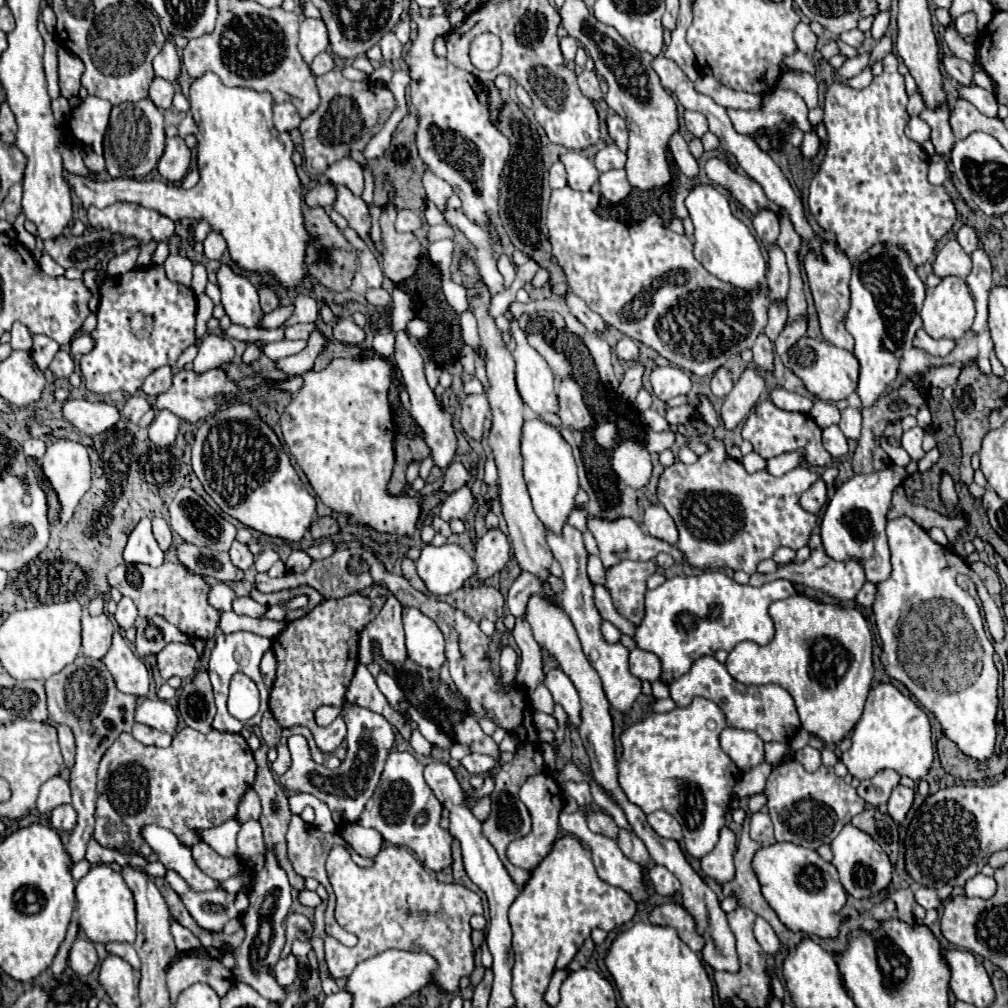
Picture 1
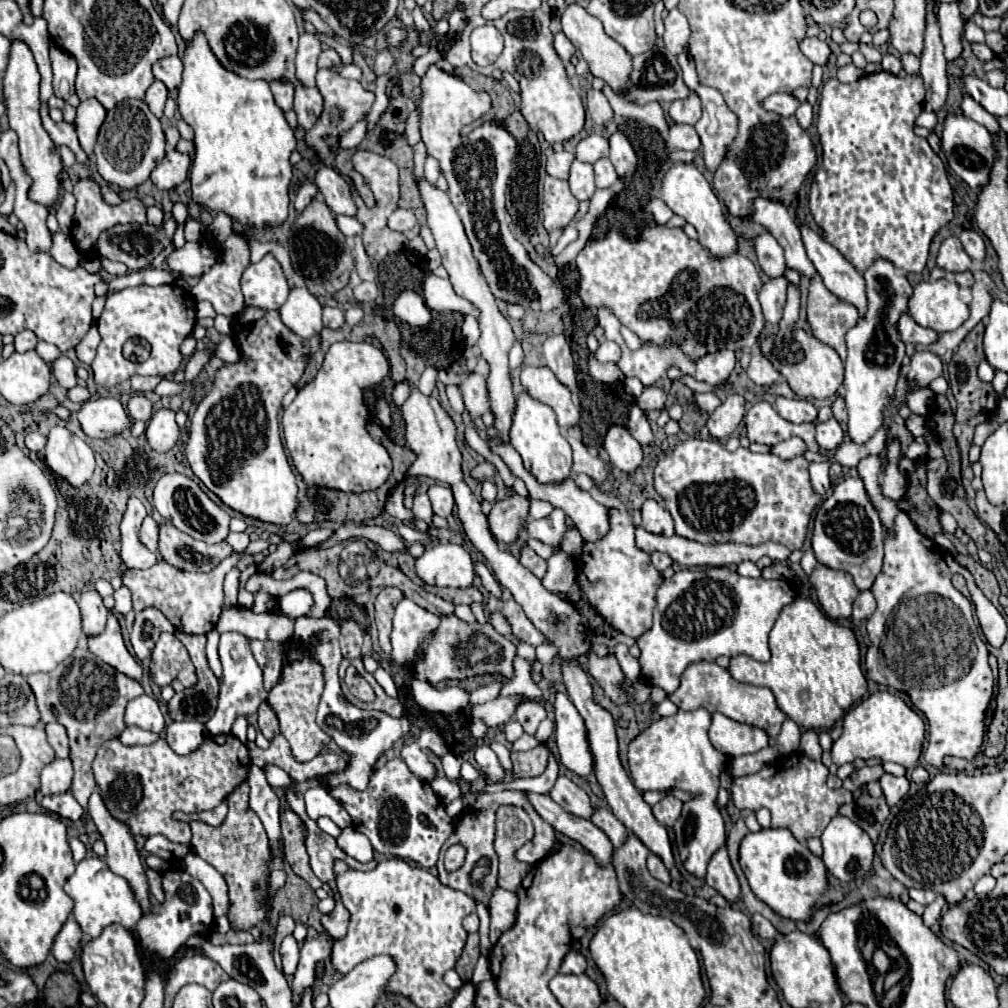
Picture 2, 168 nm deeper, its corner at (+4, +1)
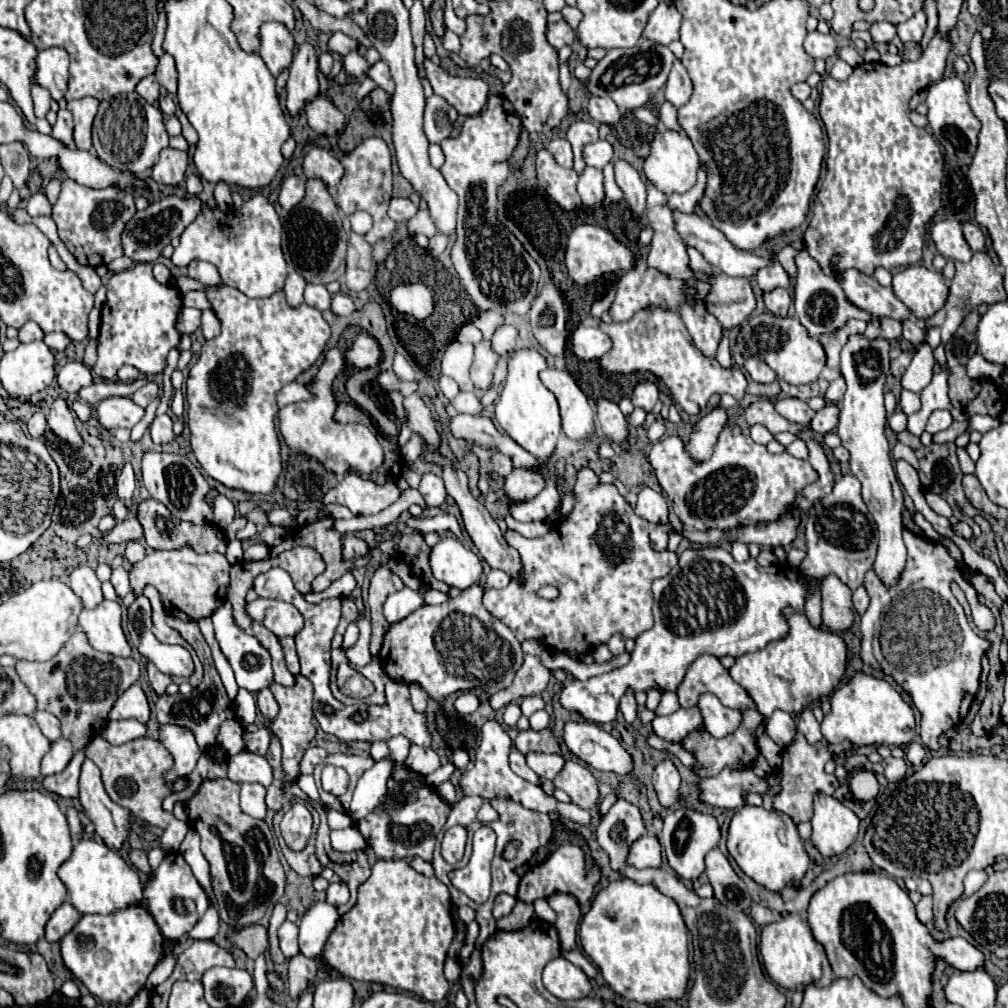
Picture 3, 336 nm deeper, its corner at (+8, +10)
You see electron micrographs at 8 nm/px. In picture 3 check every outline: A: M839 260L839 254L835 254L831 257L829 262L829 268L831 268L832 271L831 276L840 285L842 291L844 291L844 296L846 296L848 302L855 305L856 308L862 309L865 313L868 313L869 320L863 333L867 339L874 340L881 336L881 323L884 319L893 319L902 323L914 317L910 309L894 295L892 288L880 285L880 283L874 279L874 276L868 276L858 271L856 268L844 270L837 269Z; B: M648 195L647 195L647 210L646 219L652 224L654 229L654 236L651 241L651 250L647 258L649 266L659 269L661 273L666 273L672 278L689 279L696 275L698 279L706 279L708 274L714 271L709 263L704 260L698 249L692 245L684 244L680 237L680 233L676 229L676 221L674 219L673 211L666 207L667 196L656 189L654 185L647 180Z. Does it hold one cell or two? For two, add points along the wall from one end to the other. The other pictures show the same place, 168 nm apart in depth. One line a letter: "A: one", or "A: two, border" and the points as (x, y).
A: one
B: two, border (687, 245), (688, 266), (695, 274)

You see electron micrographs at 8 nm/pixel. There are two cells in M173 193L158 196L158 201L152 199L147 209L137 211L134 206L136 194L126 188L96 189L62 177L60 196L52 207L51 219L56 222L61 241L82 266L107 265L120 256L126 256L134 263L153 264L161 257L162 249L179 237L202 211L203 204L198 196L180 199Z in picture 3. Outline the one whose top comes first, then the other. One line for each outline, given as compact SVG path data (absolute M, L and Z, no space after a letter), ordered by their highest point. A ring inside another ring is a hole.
M62 177L60 196L52 207L51 219L56 222L61 241L80 265L94 268L123 256L120 234L137 211L135 195L119 186L96 189Z
M173 193L156 197L158 201L152 199L147 209L136 211L128 220L120 234L123 256L132 259L134 263L153 264L161 257L162 249L170 244L172 239L179 237L184 229L198 217L203 206L198 196L184 196L186 199L180 199Z

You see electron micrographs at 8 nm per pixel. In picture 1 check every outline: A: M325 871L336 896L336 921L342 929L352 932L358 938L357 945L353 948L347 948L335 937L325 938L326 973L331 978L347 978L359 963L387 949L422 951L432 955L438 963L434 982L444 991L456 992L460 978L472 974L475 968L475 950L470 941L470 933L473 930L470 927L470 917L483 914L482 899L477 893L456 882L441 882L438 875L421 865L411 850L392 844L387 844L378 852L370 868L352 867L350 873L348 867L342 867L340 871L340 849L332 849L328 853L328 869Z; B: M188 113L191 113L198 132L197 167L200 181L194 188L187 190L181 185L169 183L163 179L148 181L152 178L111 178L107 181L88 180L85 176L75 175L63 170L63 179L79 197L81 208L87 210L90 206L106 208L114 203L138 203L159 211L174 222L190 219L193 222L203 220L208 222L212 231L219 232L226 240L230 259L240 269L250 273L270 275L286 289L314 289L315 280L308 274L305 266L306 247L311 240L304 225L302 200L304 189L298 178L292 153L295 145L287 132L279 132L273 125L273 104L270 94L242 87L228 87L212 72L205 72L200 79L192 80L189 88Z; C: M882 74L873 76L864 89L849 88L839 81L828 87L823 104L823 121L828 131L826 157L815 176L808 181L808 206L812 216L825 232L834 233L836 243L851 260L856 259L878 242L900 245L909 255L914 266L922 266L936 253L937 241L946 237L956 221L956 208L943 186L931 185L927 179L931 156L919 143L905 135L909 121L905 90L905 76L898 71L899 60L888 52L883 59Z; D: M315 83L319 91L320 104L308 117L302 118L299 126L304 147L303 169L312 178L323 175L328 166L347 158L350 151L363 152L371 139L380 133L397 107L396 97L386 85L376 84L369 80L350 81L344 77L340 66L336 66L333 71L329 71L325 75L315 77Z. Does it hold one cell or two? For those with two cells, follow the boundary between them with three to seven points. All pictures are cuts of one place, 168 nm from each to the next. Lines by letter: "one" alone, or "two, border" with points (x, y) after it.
A: one
B: one
C: one
D: one

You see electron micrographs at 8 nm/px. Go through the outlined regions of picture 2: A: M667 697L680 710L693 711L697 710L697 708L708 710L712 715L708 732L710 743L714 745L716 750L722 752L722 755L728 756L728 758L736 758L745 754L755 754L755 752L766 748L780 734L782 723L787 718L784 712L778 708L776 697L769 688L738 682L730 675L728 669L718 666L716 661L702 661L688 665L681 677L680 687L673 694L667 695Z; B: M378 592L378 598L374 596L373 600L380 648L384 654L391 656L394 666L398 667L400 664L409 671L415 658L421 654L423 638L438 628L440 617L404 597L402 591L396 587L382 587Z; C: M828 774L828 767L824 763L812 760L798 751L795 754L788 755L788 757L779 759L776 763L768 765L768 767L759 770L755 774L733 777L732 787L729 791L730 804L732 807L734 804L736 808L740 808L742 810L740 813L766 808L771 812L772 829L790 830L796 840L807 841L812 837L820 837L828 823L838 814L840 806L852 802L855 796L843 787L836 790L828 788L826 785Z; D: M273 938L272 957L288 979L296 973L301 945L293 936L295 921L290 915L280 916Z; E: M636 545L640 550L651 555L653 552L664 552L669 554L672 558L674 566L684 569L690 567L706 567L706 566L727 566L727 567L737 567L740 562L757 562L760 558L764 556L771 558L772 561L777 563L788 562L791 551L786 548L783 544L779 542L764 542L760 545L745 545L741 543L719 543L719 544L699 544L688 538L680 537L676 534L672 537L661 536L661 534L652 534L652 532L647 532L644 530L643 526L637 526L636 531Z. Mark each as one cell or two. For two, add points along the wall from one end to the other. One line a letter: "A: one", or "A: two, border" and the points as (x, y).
A: two, border (711, 713), (719, 711), (742, 723), (755, 725), (761, 728), (771, 740)
B: two, border (405, 597), (393, 611), (392, 626), (389, 633), (392, 648), (391, 655)
C: one
D: two, border (292, 935), (288, 934), (280, 942), (278, 948), (282, 968)
E: one

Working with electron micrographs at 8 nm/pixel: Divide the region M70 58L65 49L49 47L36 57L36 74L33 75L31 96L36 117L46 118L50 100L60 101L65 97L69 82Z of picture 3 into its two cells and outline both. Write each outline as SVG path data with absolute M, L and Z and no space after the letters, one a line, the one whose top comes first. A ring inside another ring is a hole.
M49 47L41 50L36 57L36 74L33 82L48 89L56 101L65 97L69 82L70 58L65 49Z
M33 82L31 85L31 96L36 117L46 118L50 110L50 100L53 99L48 89L45 89L43 85L39 85L38 82Z

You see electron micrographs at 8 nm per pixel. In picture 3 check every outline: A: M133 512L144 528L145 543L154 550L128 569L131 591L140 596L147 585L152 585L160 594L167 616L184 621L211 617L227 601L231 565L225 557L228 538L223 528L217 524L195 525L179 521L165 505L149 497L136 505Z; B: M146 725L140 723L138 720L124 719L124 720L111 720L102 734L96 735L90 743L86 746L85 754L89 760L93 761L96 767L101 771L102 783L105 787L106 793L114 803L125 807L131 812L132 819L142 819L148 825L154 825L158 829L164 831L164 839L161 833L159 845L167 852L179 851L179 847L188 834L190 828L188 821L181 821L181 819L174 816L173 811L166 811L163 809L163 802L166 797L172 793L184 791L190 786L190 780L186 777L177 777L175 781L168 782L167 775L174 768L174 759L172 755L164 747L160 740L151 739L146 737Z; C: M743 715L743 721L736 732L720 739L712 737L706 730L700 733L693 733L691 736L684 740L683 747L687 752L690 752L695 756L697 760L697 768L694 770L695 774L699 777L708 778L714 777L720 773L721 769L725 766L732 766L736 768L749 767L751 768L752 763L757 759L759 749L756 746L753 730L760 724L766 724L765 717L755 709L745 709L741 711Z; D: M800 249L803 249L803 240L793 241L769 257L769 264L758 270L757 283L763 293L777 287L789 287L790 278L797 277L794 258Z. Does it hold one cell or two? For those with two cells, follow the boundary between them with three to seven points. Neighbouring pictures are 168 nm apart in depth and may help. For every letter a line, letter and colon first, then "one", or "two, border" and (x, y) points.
A: two, border (154, 550), (191, 547), (198, 553), (217, 551), (224, 554)
B: two, border (101, 736), (112, 744), (121, 744), (124, 741), (145, 736)
C: one
D: two, border (777, 253), (777, 260), (789, 278)

